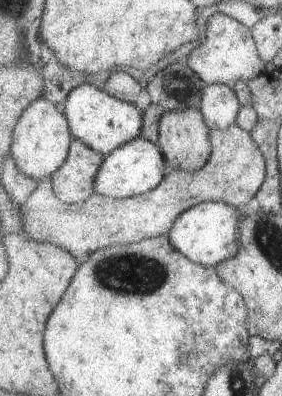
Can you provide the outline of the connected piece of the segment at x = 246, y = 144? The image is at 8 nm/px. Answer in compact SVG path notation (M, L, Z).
M237 123L224 130L212 128L210 140L212 154L200 170L171 169L155 189L130 198L95 193L87 201L68 204L57 197L52 176L38 180L37 189L30 193L22 206L18 206L23 235L67 249L81 265L101 247L134 244L147 238L169 235L182 213L205 201L225 202L243 209L265 183L266 157L252 133Z

